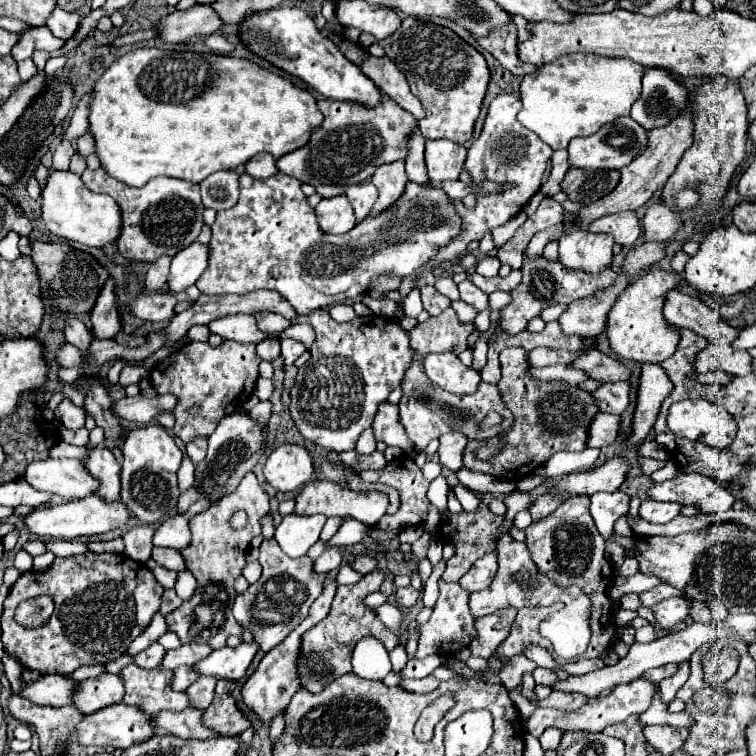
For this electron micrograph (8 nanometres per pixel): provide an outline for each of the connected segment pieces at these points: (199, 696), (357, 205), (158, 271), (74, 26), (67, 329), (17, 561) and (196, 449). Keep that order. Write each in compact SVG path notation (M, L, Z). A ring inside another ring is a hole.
M200 676L196 682L192 682L192 686L188 688L188 692L190 692L190 700L192 700L192 704L196 706L196 708L208 708L208 704L212 702L212 698L214 698L214 688L216 688L216 678L212 678L212 676Z
M358 184L358 186L350 186L346 190L346 196L354 208L356 220L362 222L368 216L368 212L372 210L374 202L378 200L378 190L372 184Z
M162 256L158 258L148 274L146 274L146 292L152 294L152 292L160 292L166 288L166 282L168 282L168 272L170 272L170 256Z
M56 8L56 10L52 12L52 16L48 18L46 26L52 30L54 36L68 40L68 38L72 38L72 36L76 34L76 30L78 30L78 20L80 20L80 18L78 18L76 12L66 12L66 10L62 10L62 8Z
M68 318L66 326L64 326L64 334L66 334L66 342L70 342L72 346L80 348L84 352L84 348L88 348L88 344L92 342L92 334L88 332L88 328L78 320L78 318Z
M20 550L20 552L16 554L16 558L14 558L14 566L18 568L18 572L20 572L20 574L30 572L30 570L32 570L32 556L30 556L28 552Z
M196 440L196 442L190 442L186 444L186 454L190 456L190 460L194 464L198 464L200 460L204 460L204 452L206 452L206 440Z

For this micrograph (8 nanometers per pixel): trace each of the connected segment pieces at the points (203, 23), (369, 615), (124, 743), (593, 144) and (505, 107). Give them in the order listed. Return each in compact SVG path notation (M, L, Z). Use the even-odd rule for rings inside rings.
M194 4L188 10L174 10L160 20L160 38L170 44L186 42L194 36L210 36L224 28L222 18L212 6Z
M370 572L364 576L364 580L360 580L354 586L336 588L330 614L302 636L300 656L298 656L298 676L300 676L302 688L316 694L316 692L322 692L326 684L330 684L332 680L338 680L340 676L352 672L352 664L350 664L352 648L356 646L356 640L362 640L362 636L376 636L378 640L384 642L388 650L392 650L398 644L398 638L388 628L384 628L384 624L380 624L380 618L376 616L376 612L364 604L364 598L368 594L380 590L380 584L384 582L384 578L386 576L382 572Z
M122 702L88 714L78 724L78 742L84 746L120 746L124 750L132 744L150 740L154 734L156 728L152 728L152 718L140 708Z
M620 116L612 124L604 124L596 134L588 138L574 138L568 144L568 164L570 168L582 170L622 170L628 166L640 152L648 148L648 130L640 128L630 116Z
M516 94L496 96L490 102L484 130L482 130L480 138L474 140L474 144L468 148L468 158L466 158L466 170L468 170L472 182L484 184L484 180L492 180L496 184L508 184L510 188L504 188L504 192L496 192L496 194L478 192L474 208L466 208L462 204L462 200L452 200L452 206L456 208L456 214L460 216L460 220L464 224L460 236L452 238L452 242L448 246L438 248L436 256L432 256L432 260L428 260L428 264L420 266L412 276L402 278L402 284L400 284L402 296L406 296L414 288L418 288L418 282L422 280L424 274L432 272L434 268L442 266L444 262L450 262L450 264L458 262L466 254L466 248L472 240L482 240L486 232L492 232L494 228L506 224L518 212L522 212L524 206L530 202L530 198L540 190L548 158L552 156L552 148L548 144L544 144L534 132L526 130L516 120L516 114L520 112L520 108L522 108L522 104L520 104L520 98Z

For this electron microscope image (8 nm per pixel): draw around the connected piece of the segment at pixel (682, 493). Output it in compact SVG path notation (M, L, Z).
M682 474L674 480L654 484L650 488L650 498L660 502L676 502L682 506L694 506L702 514L726 512L734 504L734 496L722 488L718 480L698 476L698 474Z

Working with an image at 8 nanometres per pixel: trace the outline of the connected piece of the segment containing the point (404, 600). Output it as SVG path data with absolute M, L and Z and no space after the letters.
M404 586L404 588L396 588L396 592L394 592L394 602L396 602L398 606L402 606L402 608L410 608L410 606L416 604L418 596L420 596L418 590L414 590L412 586Z

